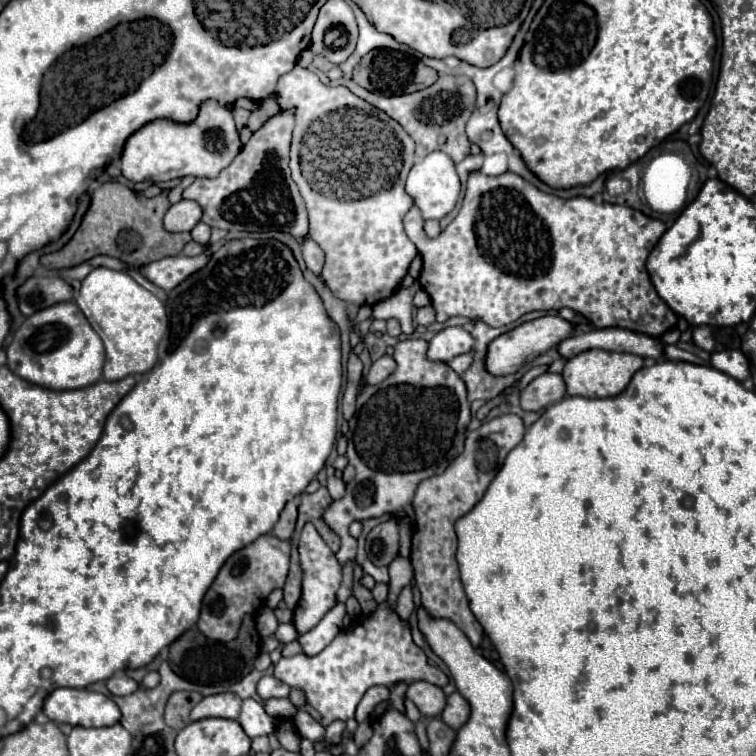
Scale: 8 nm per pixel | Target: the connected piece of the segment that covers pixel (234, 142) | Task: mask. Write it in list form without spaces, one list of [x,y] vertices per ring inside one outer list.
[[[206,100],[200,106],[200,114],[192,124],[176,124],[170,120],[154,120],[134,132],[124,146],[120,168],[122,174],[132,182],[152,180],[168,182],[176,178],[214,178],[218,172],[228,168],[242,150],[242,142],[232,118],[232,110],[220,106],[214,100]]]

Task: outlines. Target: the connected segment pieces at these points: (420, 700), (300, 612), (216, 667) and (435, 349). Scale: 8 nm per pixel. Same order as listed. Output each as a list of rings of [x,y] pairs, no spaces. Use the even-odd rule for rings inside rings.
[[[412,682],[408,686],[406,696],[418,706],[418,710],[422,712],[422,716],[426,718],[434,718],[442,712],[442,708],[446,706],[446,696],[442,692],[442,688],[430,684],[430,682]]]
[[[302,532],[298,552],[300,552],[300,566],[304,568],[304,598],[300,596],[300,602],[294,610],[294,626],[298,632],[308,632],[336,604],[336,590],[340,588],[342,580],[342,566],[338,564],[336,554],[326,546],[326,542],[320,538],[318,532]]]
[[[248,616],[242,626],[238,636],[232,642],[214,642],[202,636],[198,628],[192,628],[184,632],[172,646],[170,646],[170,656],[168,664],[182,676],[184,680],[190,680],[200,686],[216,686],[216,680],[222,680],[224,684],[232,684],[236,680],[242,680],[242,676],[248,676],[254,668],[254,660],[260,652],[260,634],[256,632],[254,618]]]
[[[460,326],[444,328],[428,344],[428,360],[432,362],[450,362],[452,358],[470,352],[474,338]]]

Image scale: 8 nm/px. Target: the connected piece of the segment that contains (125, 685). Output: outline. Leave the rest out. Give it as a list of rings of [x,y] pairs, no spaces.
[[[116,674],[116,676],[112,676],[112,678],[106,682],[106,686],[108,686],[108,690],[110,690],[114,696],[126,696],[126,694],[132,694],[132,692],[138,690],[138,684],[136,684],[132,678],[128,678],[126,674]]]

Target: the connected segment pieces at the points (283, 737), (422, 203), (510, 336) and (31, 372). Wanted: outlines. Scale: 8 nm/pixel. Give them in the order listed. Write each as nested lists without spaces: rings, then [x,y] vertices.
[[[282,720],[280,726],[278,726],[276,736],[278,736],[282,748],[292,750],[292,752],[298,752],[298,734],[296,734],[296,730],[294,730],[292,720]]]
[[[430,152],[426,158],[418,160],[408,174],[406,192],[414,198],[414,204],[420,208],[424,220],[444,218],[456,206],[460,194],[460,180],[450,156],[446,156],[444,152]]]
[[[542,316],[542,318],[536,318],[532,322],[524,322],[520,324],[518,328],[498,336],[496,340],[490,342],[488,346],[488,352],[486,352],[486,370],[492,374],[492,376],[508,376],[508,374],[516,374],[522,366],[526,366],[528,360],[544,354],[546,350],[550,350],[552,346],[560,344],[564,338],[572,336],[572,324],[562,320],[560,316]]]
[[[62,302],[26,318],[14,334],[12,344],[6,348],[6,356],[8,368],[20,378],[52,390],[74,390],[90,386],[102,378],[105,349],[82,310],[74,302]]]

